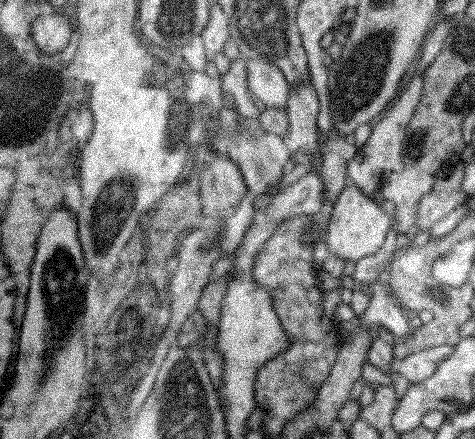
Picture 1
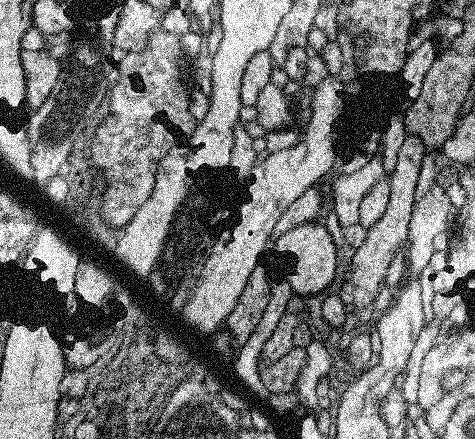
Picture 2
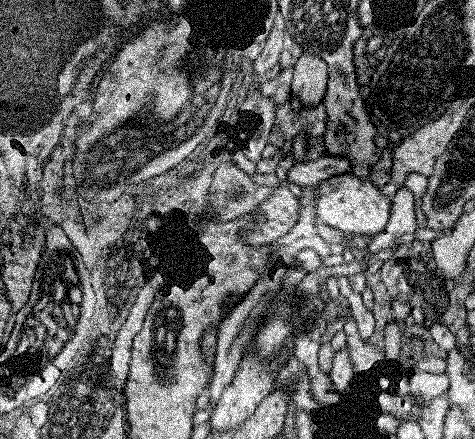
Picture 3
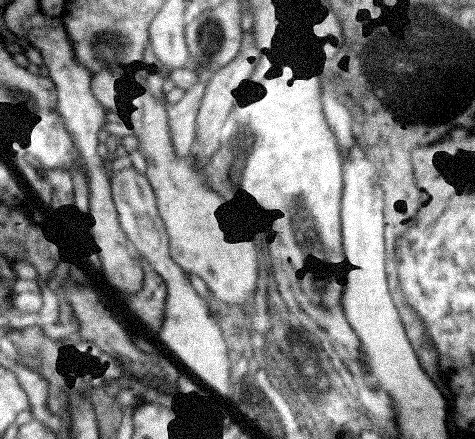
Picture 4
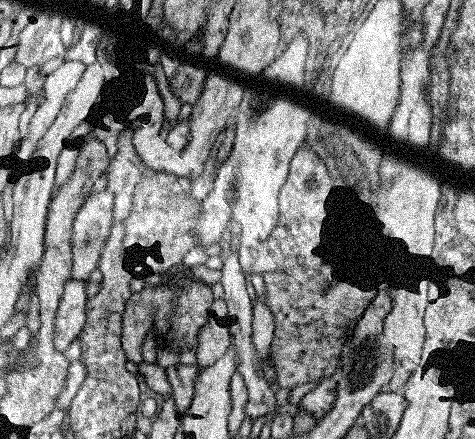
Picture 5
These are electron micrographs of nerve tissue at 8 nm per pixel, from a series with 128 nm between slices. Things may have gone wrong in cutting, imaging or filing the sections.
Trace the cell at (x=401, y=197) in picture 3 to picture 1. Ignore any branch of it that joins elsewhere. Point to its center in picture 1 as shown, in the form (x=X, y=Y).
(x=367, y=271)

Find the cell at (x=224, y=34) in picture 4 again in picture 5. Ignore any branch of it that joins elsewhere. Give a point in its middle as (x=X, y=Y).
(x=320, y=400)

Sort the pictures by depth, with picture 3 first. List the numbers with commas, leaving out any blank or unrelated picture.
3, 1, 4, 2, 5

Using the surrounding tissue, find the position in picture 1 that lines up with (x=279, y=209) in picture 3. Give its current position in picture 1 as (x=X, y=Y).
(x=294, y=224)

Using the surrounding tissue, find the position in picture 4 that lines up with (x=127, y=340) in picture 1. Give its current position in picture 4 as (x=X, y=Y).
(x=293, y=337)

